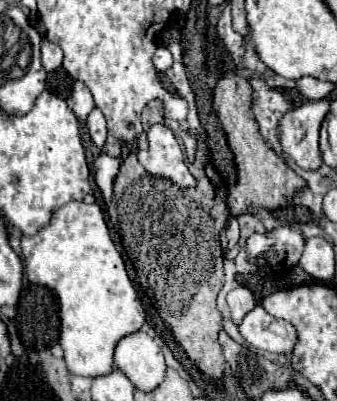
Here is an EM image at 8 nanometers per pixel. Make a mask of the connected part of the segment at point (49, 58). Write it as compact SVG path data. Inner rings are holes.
M45 40L43 46L41 46L41 58L43 58L43 68L47 72L53 72L53 70L57 70L61 66L63 52L61 52L61 48L57 44Z

